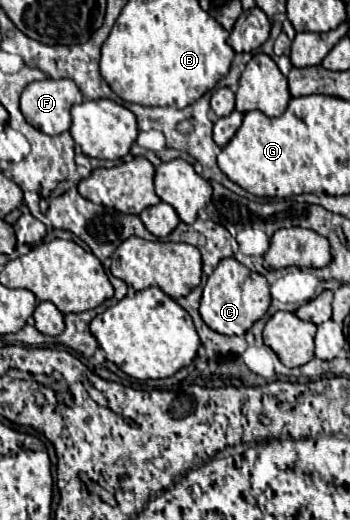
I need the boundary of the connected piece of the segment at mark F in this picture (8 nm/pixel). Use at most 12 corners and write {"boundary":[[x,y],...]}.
{"boundary":[[45,78],[21,94],[25,120],[49,134],[83,100],[73,80]]}

